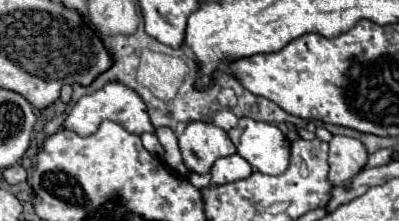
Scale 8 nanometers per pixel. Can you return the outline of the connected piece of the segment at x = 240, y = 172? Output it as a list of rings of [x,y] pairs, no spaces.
[[[239,154],[219,158],[211,168],[211,184],[227,184],[251,176],[253,168]]]

